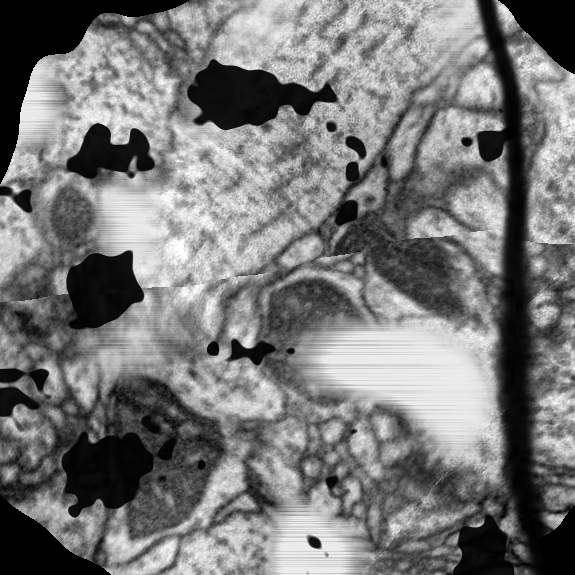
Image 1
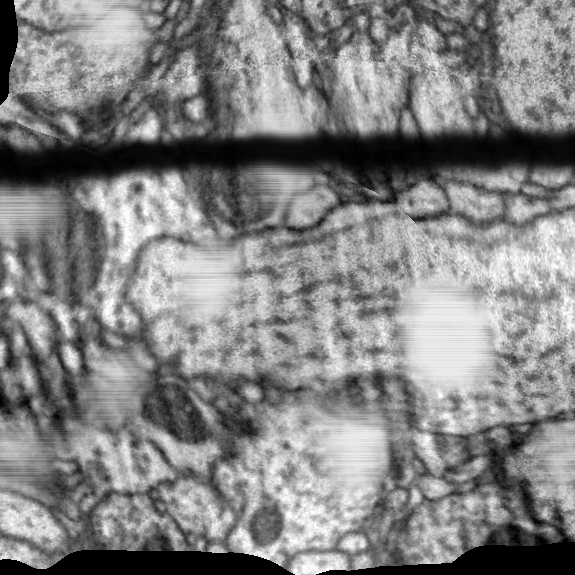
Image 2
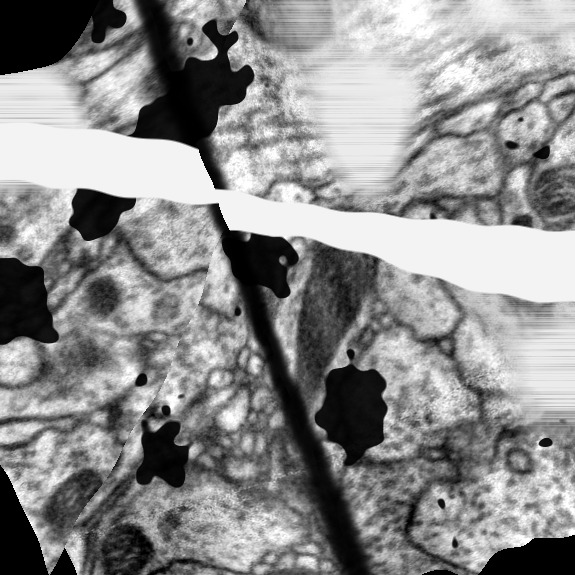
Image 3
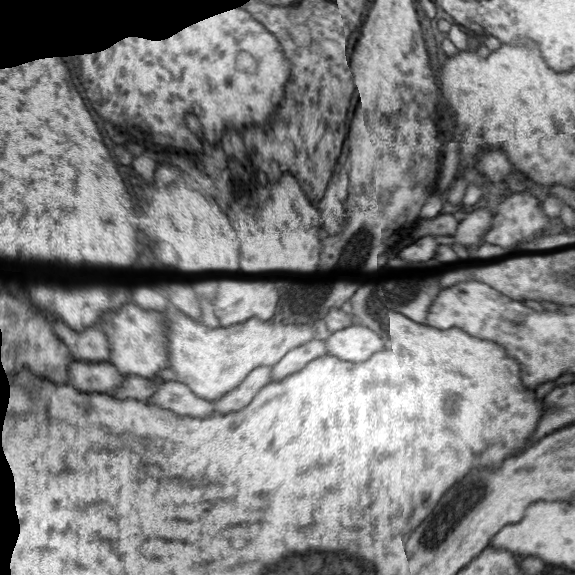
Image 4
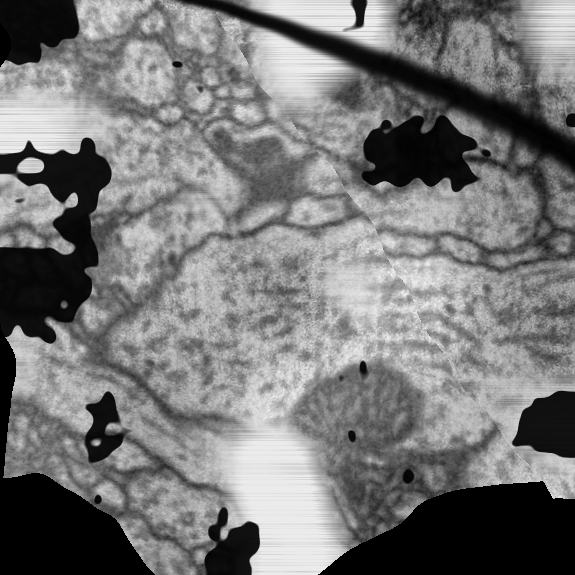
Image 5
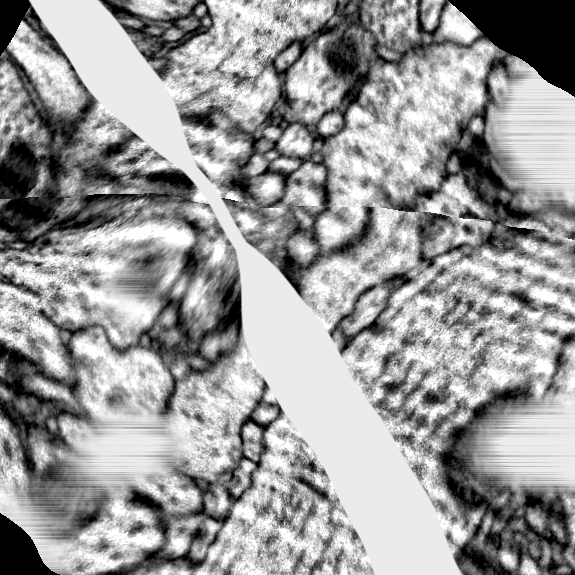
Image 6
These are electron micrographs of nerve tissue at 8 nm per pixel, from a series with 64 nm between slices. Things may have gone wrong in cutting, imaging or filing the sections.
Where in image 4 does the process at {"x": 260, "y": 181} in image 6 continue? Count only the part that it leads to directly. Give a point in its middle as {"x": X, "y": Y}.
{"x": 420, "y": 251}

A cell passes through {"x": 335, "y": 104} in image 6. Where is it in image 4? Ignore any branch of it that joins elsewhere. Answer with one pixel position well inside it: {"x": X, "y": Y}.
{"x": 520, "y": 217}

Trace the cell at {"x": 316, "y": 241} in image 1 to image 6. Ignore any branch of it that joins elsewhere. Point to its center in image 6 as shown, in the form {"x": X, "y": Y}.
{"x": 373, "y": 302}

